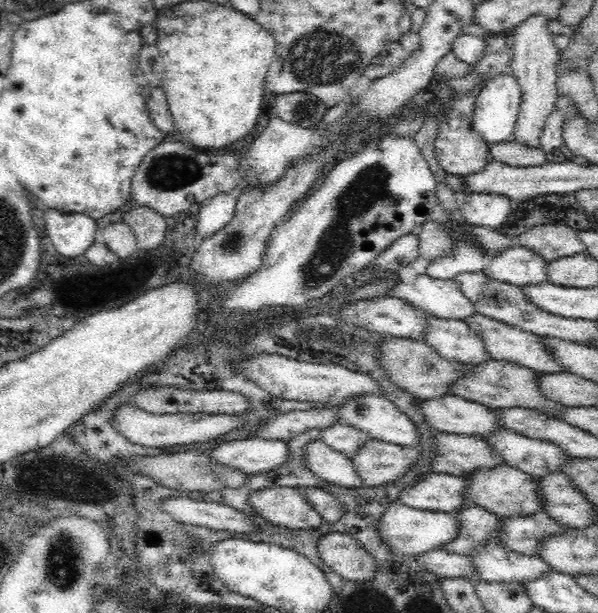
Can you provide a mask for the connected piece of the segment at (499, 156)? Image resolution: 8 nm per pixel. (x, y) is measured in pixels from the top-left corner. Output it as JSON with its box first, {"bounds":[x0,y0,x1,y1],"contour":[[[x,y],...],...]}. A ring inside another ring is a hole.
{"bounds":[488,139,547,167],"contour":[[[514,139],[508,142],[488,144],[488,147],[493,160],[511,167],[538,167],[547,163],[545,151],[539,147],[526,147]]]}

